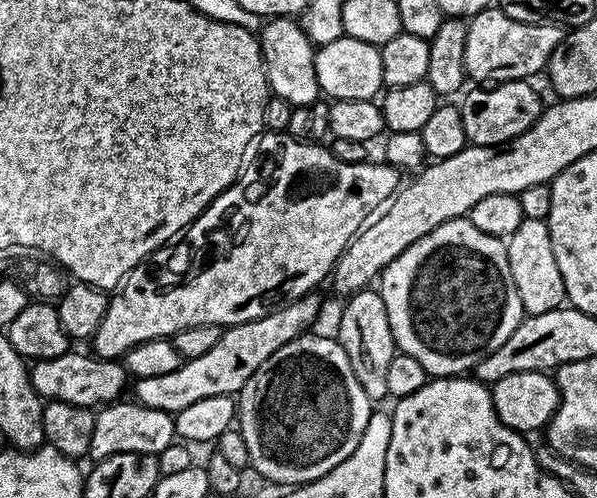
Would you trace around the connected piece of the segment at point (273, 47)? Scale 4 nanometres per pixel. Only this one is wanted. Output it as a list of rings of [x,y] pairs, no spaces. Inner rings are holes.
[[[276,16],[262,25],[257,36],[267,70],[267,87],[289,105],[312,104],[320,99],[315,73],[316,45],[305,34],[302,23],[290,16]],[[267,24],[267,25],[266,25]],[[263,32],[263,33],[262,33]]]

